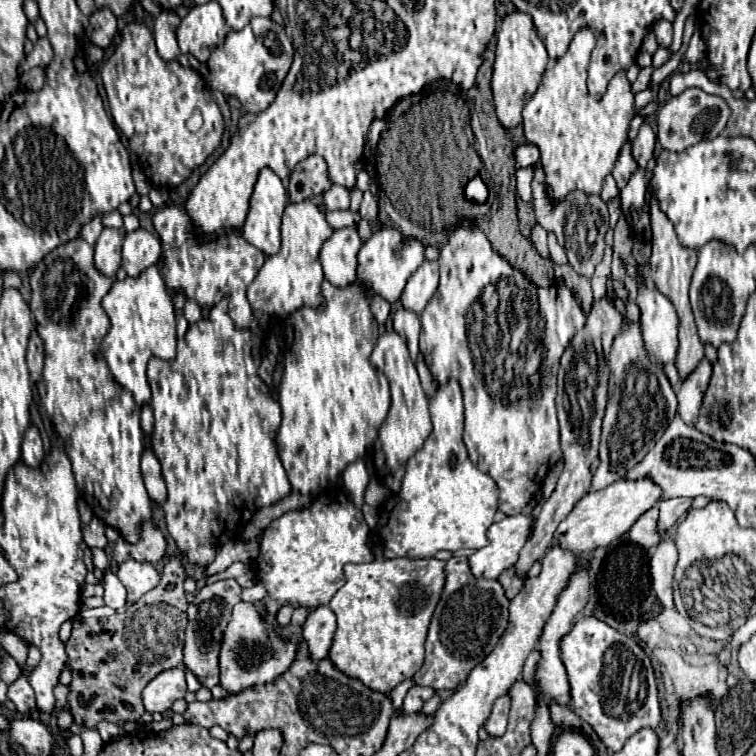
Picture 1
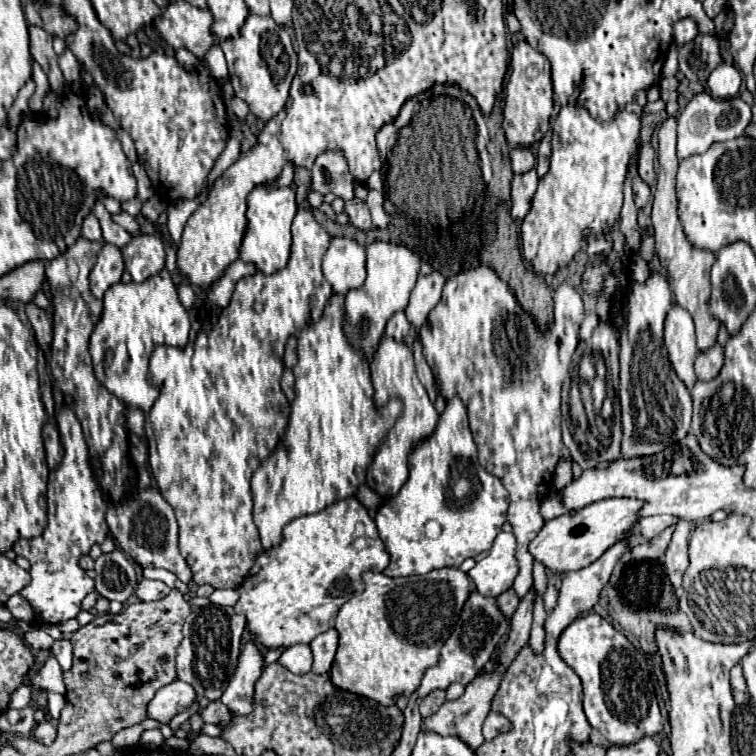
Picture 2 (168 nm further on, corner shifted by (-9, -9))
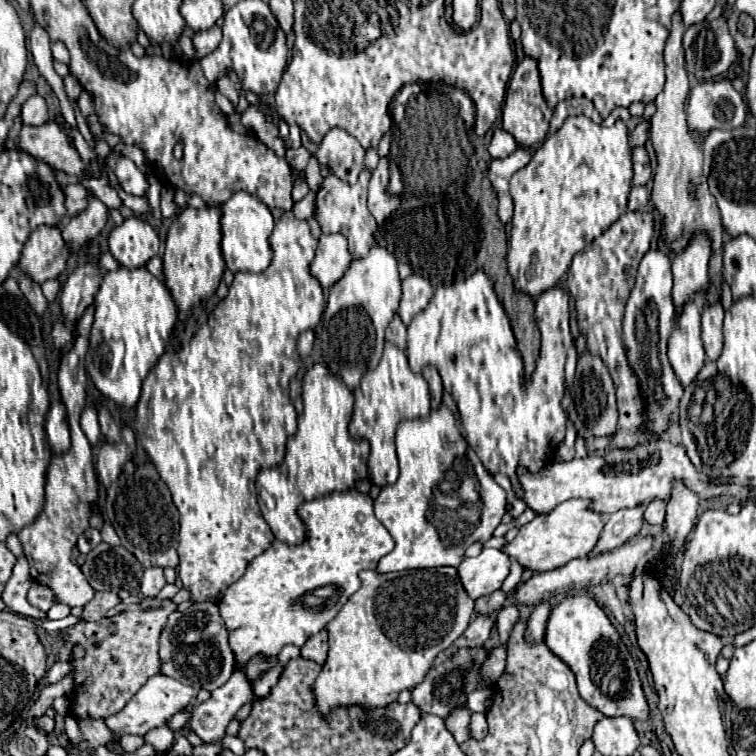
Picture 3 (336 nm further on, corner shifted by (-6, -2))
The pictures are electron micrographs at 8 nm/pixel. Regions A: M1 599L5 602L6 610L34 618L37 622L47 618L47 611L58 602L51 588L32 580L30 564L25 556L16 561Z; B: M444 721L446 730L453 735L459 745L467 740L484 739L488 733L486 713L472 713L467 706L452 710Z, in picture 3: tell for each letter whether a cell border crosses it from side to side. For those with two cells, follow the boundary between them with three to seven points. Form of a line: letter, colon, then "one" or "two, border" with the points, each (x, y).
A: two, border (35, 581), (27, 592), (27, 599), (45, 613)
B: two, border (472, 713), (469, 716), (468, 724), (470, 739)

